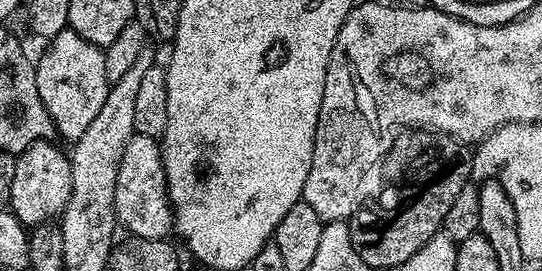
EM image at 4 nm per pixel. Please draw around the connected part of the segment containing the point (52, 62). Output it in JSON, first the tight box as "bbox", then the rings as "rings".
{"bbox":[35,29,110,141],"rings":[[[66,29],[55,35],[47,44],[44,56],[35,60],[36,80],[38,81],[38,97],[42,97],[42,105],[50,113],[56,125],[57,134],[67,141],[74,141],[86,133],[86,128],[98,117],[102,104],[106,102],[110,80],[106,73],[104,51],[90,45],[78,33]]]}

